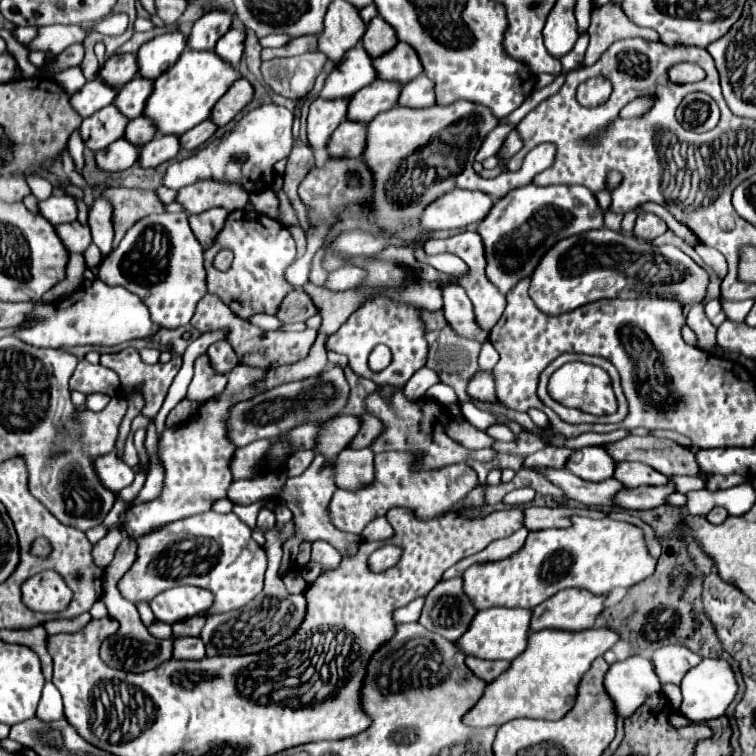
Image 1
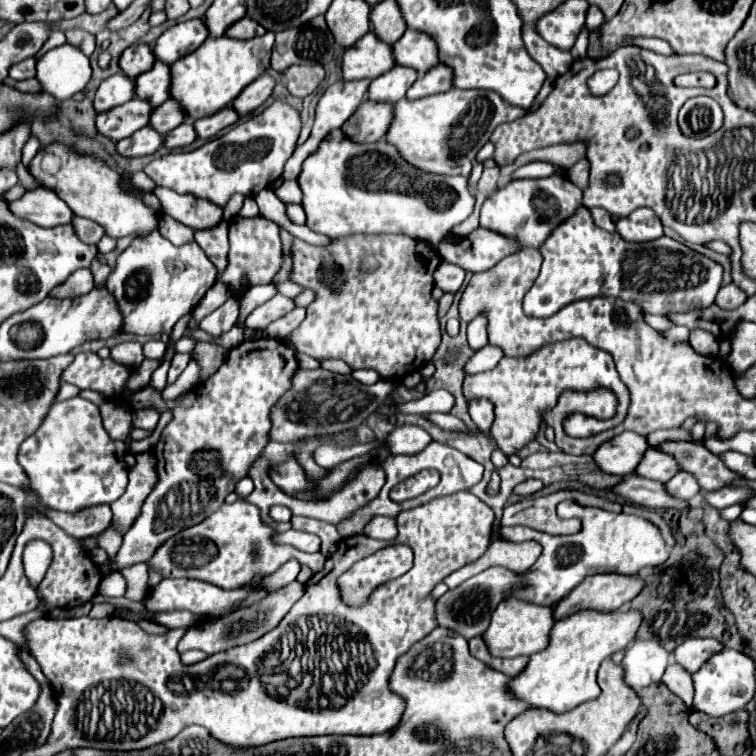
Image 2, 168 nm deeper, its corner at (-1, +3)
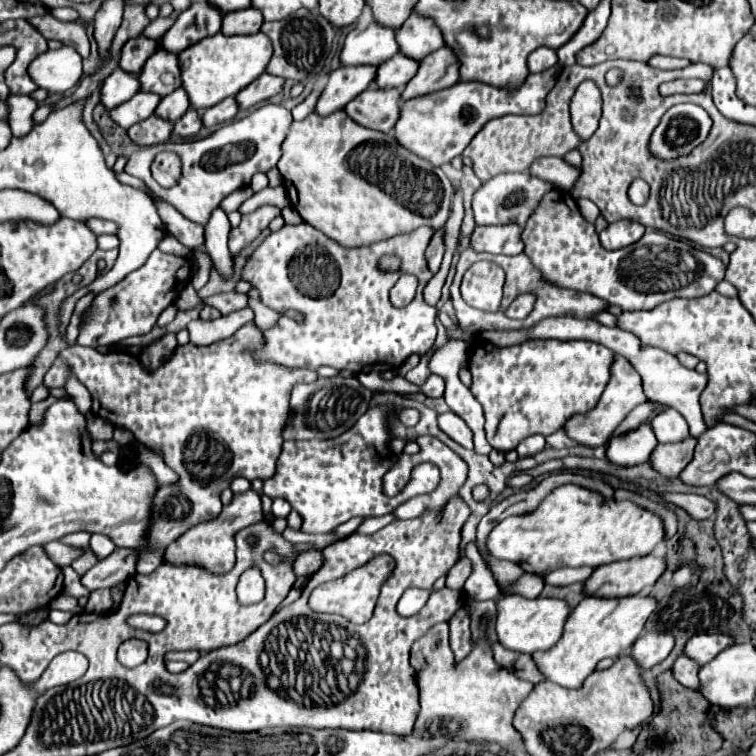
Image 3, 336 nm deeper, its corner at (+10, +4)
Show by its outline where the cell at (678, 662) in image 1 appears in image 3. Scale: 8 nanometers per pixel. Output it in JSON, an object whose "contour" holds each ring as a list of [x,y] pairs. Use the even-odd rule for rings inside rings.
{"contour":[[[713,633],[713,635],[697,635],[691,637],[685,645],[685,655],[695,659],[699,665],[705,665],[709,661],[713,661],[723,649],[727,649],[729,645],[733,645],[735,639],[731,635],[725,633]]]}

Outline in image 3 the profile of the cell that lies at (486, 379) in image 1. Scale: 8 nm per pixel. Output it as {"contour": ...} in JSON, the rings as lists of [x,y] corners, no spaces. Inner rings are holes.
{"contour":[[[477,337],[467,351],[467,365],[473,375],[471,393],[481,403],[485,413],[485,433],[487,441],[493,449],[507,453],[519,445],[521,439],[541,433],[551,435],[577,413],[591,411],[605,385],[611,377],[611,365],[615,361],[615,353],[603,345],[593,341],[559,341],[559,339],[545,339],[545,341],[525,341],[521,345],[511,347],[497,347],[487,339]]]}

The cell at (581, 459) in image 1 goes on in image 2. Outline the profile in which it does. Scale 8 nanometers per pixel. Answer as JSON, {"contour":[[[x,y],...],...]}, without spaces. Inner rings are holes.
{"contour":[[[624,432],[614,436],[612,440],[598,446],[598,450],[592,454],[598,470],[604,474],[614,476],[628,476],[638,466],[644,450],[648,448],[648,442],[640,434]]]}

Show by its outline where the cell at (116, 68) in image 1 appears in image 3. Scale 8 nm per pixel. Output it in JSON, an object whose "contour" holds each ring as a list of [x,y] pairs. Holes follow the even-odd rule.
{"contour":[[[135,37],[133,41],[127,41],[121,51],[121,69],[129,73],[139,73],[145,65],[145,61],[159,49],[159,41],[147,39],[147,37]]]}

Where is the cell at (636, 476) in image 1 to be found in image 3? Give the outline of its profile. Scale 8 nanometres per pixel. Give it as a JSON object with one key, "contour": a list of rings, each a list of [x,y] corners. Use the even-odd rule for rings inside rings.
{"contour":[[[691,435],[679,443],[657,445],[649,461],[655,467],[655,471],[659,471],[661,475],[677,477],[687,467],[687,463],[693,459],[695,445],[697,445],[697,439]]]}

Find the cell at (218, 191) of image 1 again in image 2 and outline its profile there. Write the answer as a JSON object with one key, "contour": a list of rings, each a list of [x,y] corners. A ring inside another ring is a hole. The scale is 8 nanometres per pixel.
{"contour":[[[160,186],[154,190],[154,194],[158,196],[164,214],[190,226],[192,230],[212,228],[222,220],[222,206],[216,206],[210,200],[196,198],[192,194],[176,194]]]}

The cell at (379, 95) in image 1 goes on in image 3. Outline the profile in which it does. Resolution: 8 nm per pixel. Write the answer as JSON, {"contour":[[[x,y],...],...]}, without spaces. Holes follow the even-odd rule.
{"contour":[[[397,53],[395,57],[391,57],[389,61],[385,61],[385,65],[379,65],[377,69],[377,79],[375,85],[377,87],[399,87],[403,89],[409,79],[417,73],[419,63],[403,53]]]}

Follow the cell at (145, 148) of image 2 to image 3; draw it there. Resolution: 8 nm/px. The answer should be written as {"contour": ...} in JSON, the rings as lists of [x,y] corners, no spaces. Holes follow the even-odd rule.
{"contour":[[[151,115],[149,119],[133,125],[129,129],[129,137],[137,143],[137,145],[157,145],[157,143],[165,143],[171,133],[173,133],[173,121],[161,119],[157,115]]]}

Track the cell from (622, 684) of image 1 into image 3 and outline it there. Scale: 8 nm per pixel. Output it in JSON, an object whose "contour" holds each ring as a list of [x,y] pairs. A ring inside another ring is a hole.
{"contour":[[[647,631],[643,637],[635,641],[631,655],[641,665],[641,669],[647,671],[653,665],[661,663],[671,653],[673,647],[675,647],[675,637],[671,633]]]}

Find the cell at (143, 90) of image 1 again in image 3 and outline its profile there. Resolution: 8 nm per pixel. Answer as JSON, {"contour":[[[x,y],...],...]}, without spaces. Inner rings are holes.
{"contour":[[[157,49],[145,63],[143,71],[139,73],[143,91],[157,93],[161,97],[173,93],[177,87],[181,87],[181,69],[177,53],[169,53],[165,49]]]}

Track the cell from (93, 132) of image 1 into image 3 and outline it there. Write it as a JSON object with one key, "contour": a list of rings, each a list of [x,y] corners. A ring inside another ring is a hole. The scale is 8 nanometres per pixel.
{"contour":[[[141,91],[141,93],[137,93],[137,97],[131,97],[125,105],[111,109],[111,117],[117,125],[121,125],[123,129],[129,129],[137,121],[143,121],[149,115],[153,115],[159,101],[161,101],[161,97],[157,93],[143,93]]]}

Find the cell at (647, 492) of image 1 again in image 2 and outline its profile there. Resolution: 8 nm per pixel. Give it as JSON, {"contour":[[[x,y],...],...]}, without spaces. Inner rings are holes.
{"contour":[[[678,472],[676,478],[668,480],[664,486],[666,486],[666,492],[678,500],[692,500],[700,492],[698,482],[686,472]]]}

